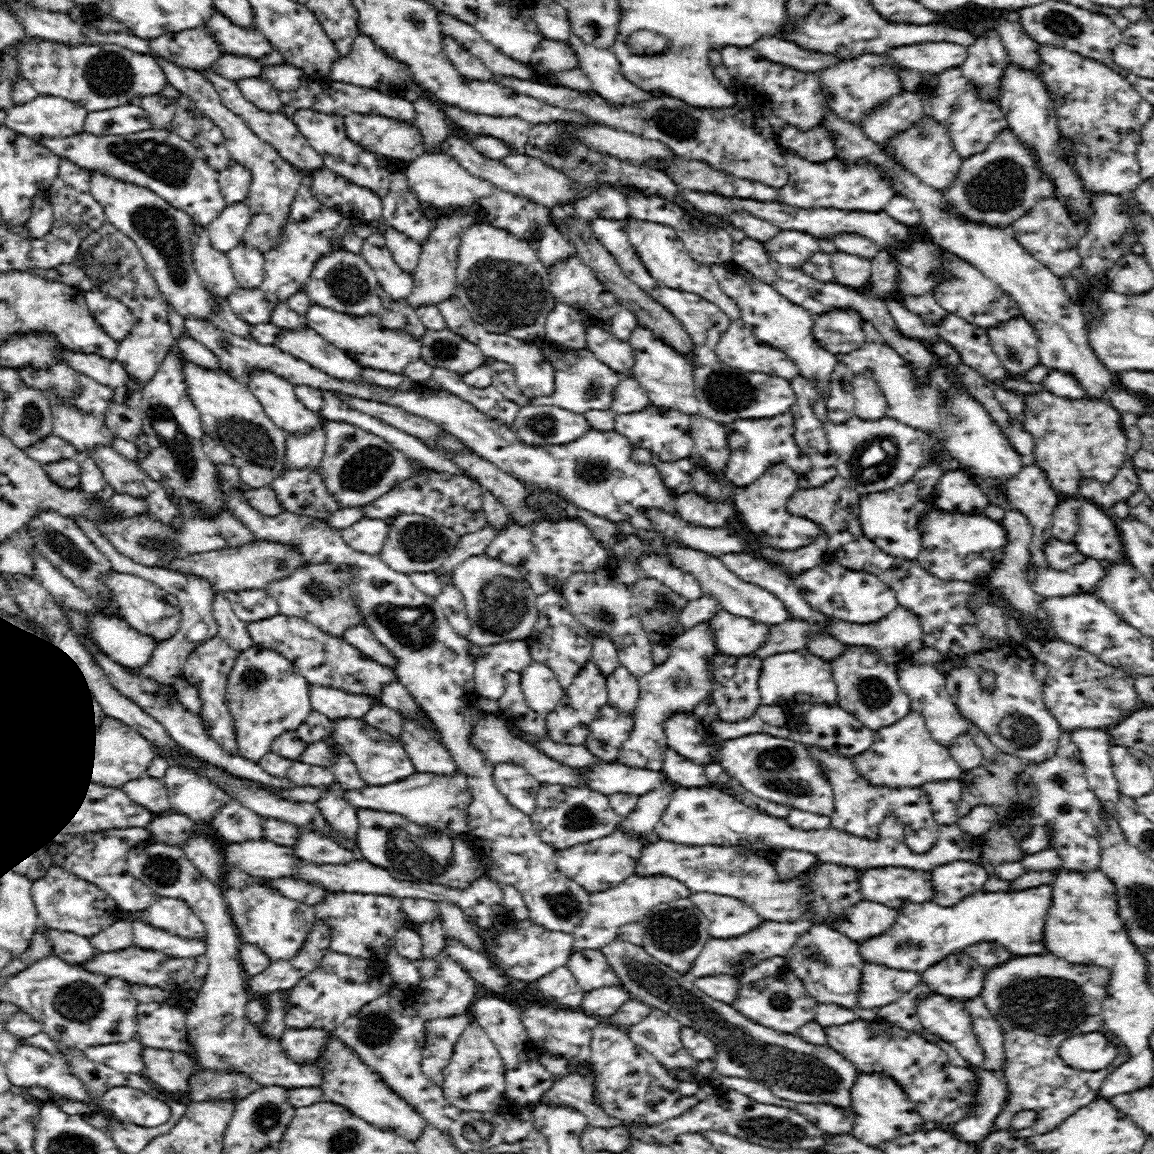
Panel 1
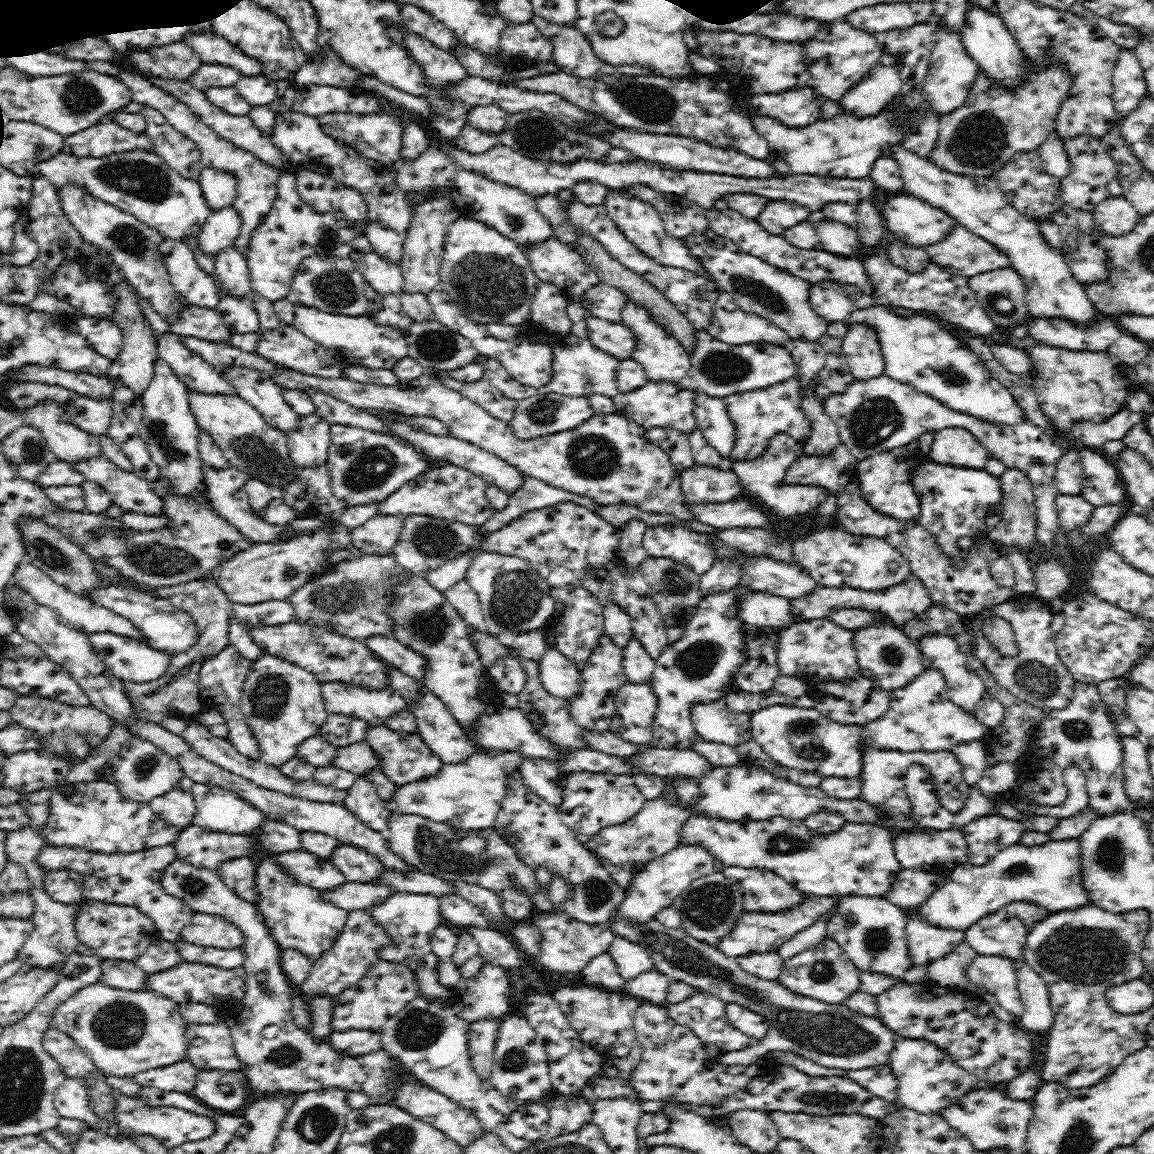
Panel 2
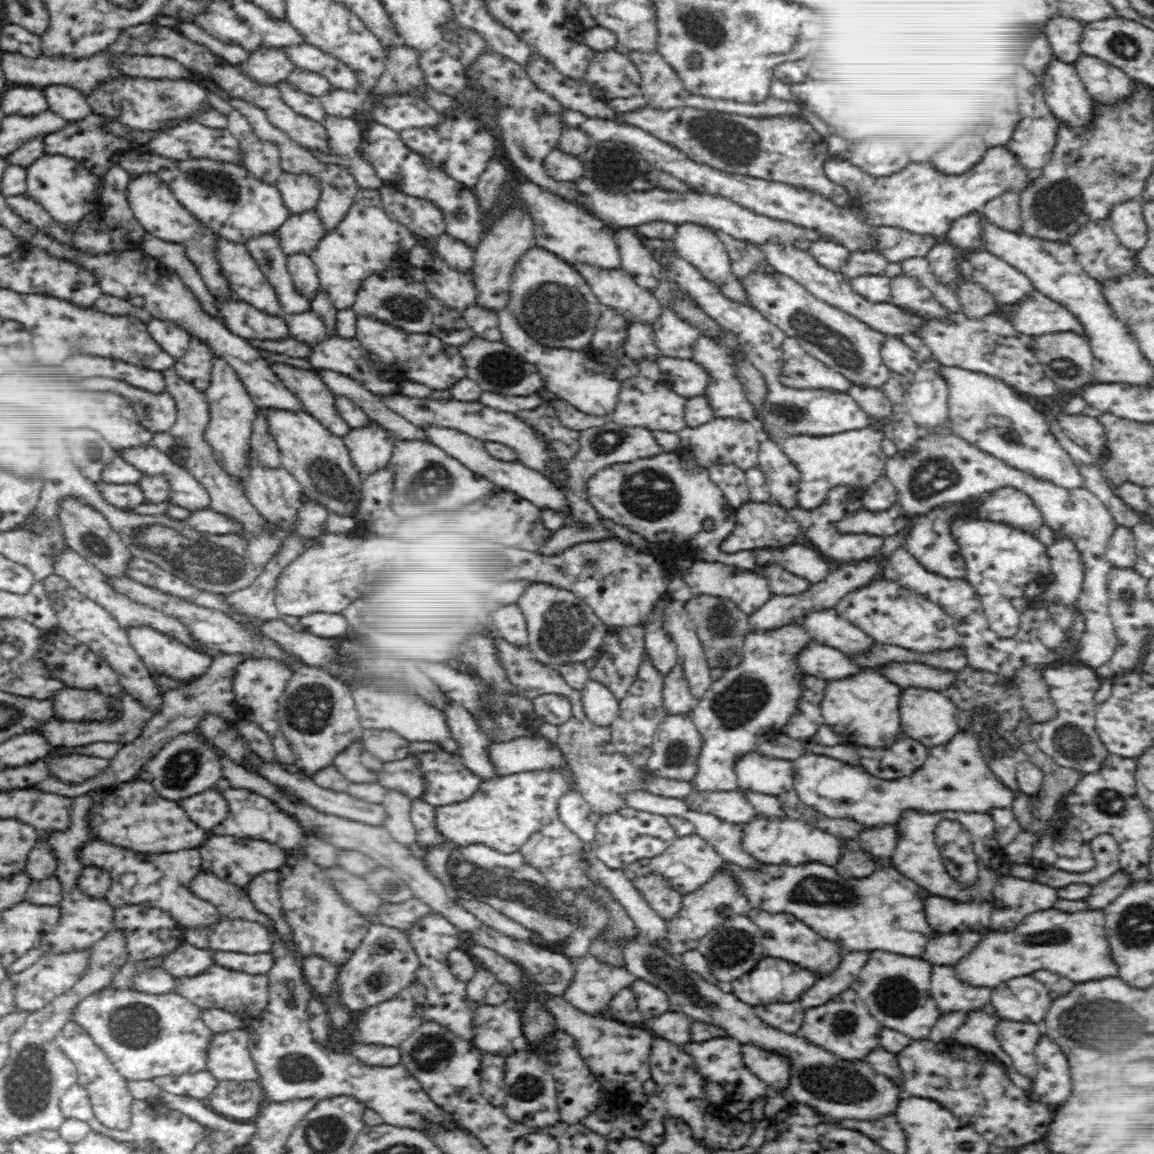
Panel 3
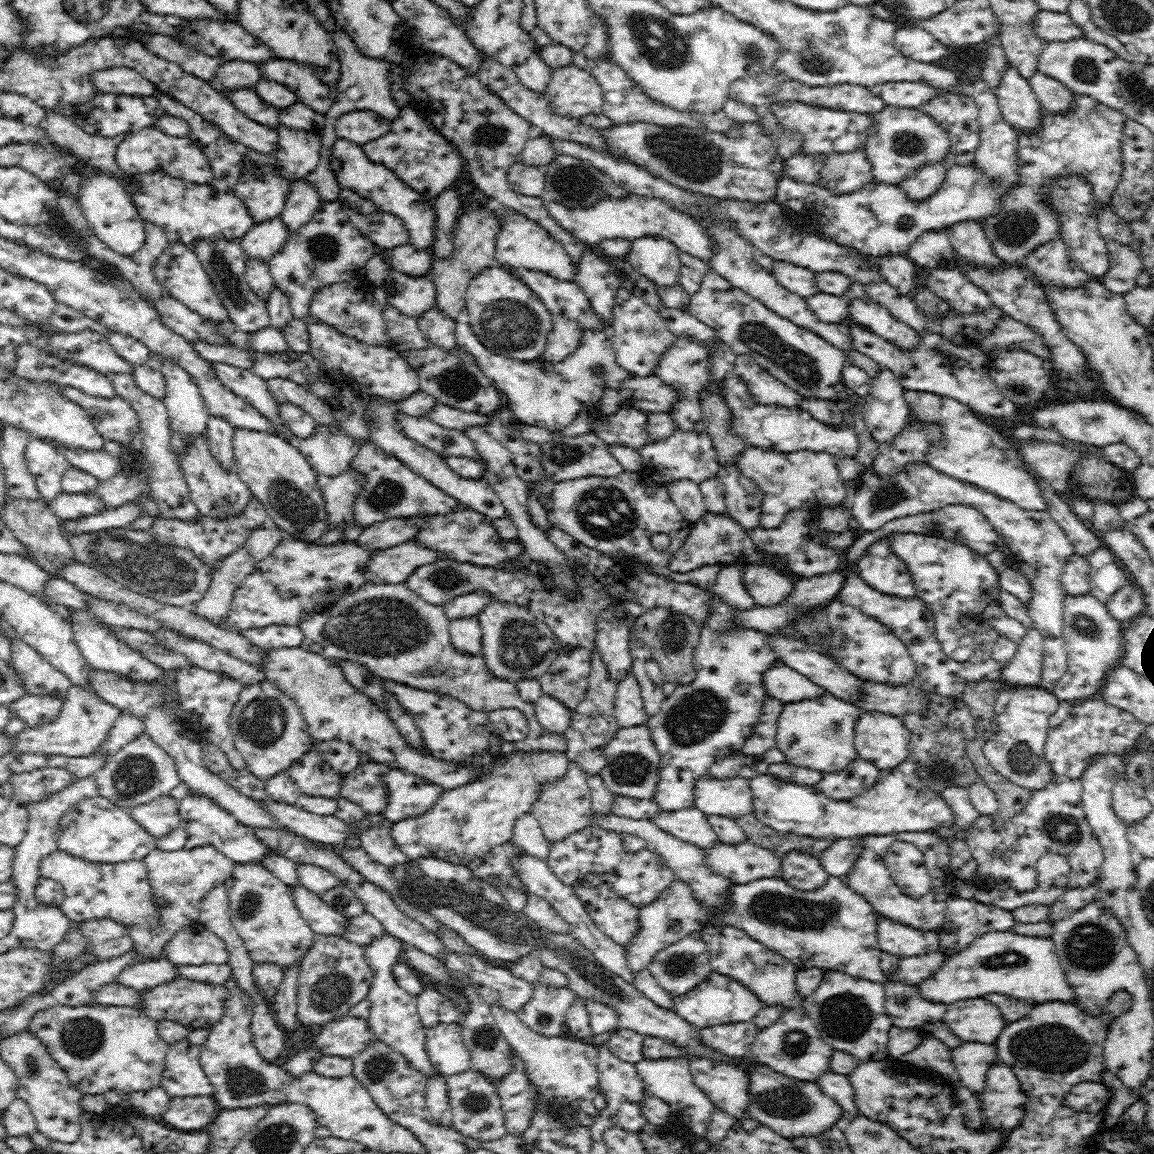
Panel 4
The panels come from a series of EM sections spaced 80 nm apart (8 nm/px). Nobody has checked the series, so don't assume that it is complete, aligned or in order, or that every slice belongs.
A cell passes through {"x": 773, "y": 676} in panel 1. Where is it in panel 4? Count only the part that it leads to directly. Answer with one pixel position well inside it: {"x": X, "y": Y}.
{"x": 818, "y": 735}

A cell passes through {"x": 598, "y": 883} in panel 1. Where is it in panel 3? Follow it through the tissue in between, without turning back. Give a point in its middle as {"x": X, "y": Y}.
{"x": 690, "y": 862}

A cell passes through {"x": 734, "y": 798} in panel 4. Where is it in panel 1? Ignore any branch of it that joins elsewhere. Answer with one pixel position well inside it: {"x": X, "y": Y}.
{"x": 687, "y": 735}

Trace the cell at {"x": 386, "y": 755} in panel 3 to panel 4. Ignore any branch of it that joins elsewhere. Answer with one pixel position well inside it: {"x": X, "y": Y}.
{"x": 344, "y": 758}

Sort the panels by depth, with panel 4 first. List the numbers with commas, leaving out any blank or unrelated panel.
4, 3, 2, 1

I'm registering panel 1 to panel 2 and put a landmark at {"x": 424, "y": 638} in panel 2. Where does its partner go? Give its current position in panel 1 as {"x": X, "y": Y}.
{"x": 412, "y": 640}

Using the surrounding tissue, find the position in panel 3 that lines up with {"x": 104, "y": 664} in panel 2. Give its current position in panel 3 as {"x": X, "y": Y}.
{"x": 144, "y": 664}

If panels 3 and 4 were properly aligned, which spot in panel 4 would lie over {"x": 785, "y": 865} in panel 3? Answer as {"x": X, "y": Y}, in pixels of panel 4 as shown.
{"x": 734, "y": 883}

